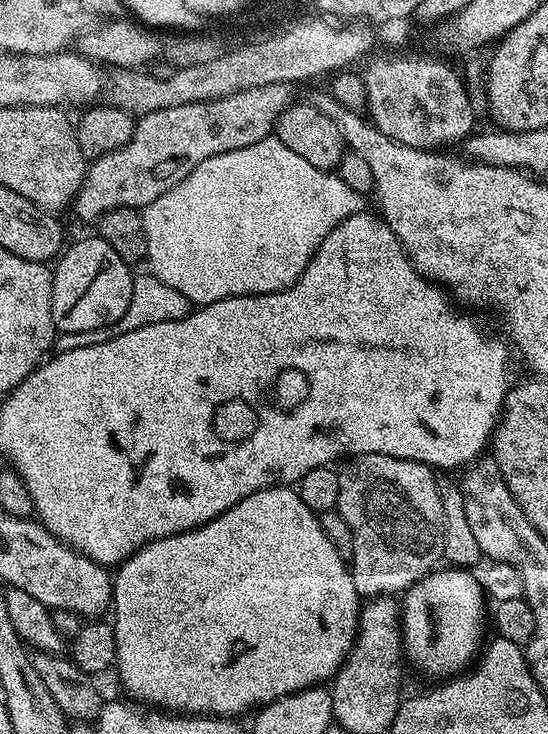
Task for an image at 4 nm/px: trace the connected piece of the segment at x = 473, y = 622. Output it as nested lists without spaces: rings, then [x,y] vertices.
[[[444,566],[429,572],[403,593],[400,630],[404,634],[404,655],[407,663],[411,667],[413,664],[424,676],[455,678],[477,659],[481,651],[486,597],[481,581],[471,574],[467,568]]]

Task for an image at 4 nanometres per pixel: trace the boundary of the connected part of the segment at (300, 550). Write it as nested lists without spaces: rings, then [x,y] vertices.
[[[295,487],[263,488],[250,494],[250,498],[242,498],[242,502],[201,528],[155,540],[146,547],[139,548],[130,559],[115,569],[111,606],[111,611],[116,612],[116,620],[111,621],[117,640],[115,667],[120,668],[120,684],[129,692],[127,695],[133,701],[143,702],[172,714],[207,714],[213,718],[236,718],[239,717],[239,712],[251,713],[265,704],[281,700],[284,696],[327,685],[343,666],[348,651],[356,643],[361,607],[362,597],[354,590],[354,578],[349,565],[340,557],[338,550],[334,550],[334,542],[326,538],[326,530],[322,530],[319,515],[312,512],[306,502],[302,502]]]

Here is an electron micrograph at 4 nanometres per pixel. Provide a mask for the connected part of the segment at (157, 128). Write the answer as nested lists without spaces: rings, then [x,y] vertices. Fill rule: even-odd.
[[[290,84],[254,86],[254,90],[242,90],[226,98],[147,112],[137,119],[134,134],[122,150],[114,150],[114,154],[106,154],[87,165],[84,184],[74,201],[77,218],[96,222],[115,208],[143,210],[154,198],[178,186],[206,158],[262,142],[273,135],[276,119],[293,103],[292,92],[294,88]]]

